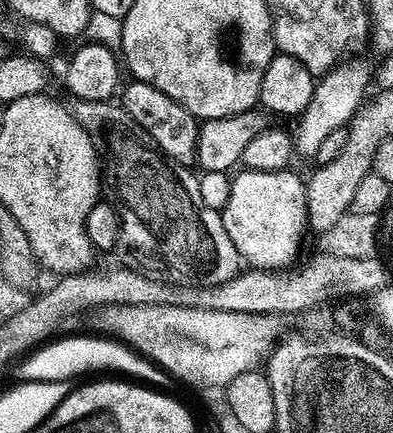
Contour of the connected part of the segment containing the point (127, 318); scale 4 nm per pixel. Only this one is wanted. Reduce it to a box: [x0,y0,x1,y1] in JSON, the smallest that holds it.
[94,305,281,390]

